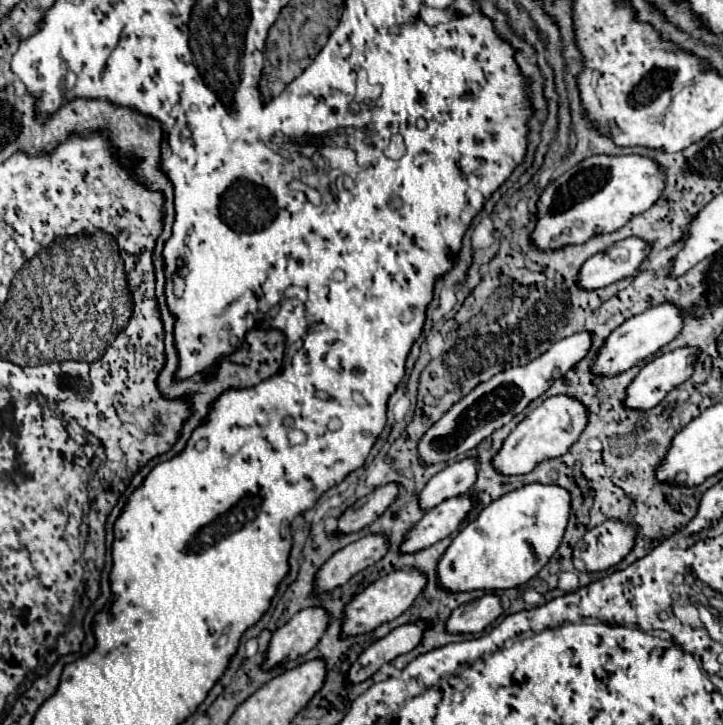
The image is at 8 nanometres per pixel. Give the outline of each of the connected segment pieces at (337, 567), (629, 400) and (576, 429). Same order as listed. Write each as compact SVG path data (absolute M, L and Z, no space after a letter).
M382 533L366 535L348 547L334 553L316 575L316 591L332 591L344 583L358 571L380 561L388 551L388 537Z
M680 347L646 363L626 391L626 405L648 411L656 407L668 391L682 385L692 373L700 349Z
M562 393L548 397L510 433L500 453L494 457L494 465L504 475L530 473L538 463L564 455L578 441L586 425L588 425L588 407L582 401Z

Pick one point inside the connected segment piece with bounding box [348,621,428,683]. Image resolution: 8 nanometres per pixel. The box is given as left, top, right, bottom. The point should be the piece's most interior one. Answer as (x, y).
(402, 639)

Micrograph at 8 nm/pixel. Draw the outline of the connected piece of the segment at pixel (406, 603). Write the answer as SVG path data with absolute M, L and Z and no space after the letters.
M420 569L392 571L392 573L384 575L382 579L374 581L370 587L366 587L360 595L356 595L346 605L342 635L344 637L348 637L348 635L364 635L364 633L374 631L378 625L400 617L414 603L414 599L422 593L426 581L428 581L428 577L424 577L424 573L420 573Z

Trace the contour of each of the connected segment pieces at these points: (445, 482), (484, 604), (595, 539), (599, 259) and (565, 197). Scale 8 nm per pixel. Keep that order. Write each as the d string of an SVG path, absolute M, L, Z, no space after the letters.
M466 457L462 461L454 461L444 471L436 473L420 493L420 507L428 511L444 499L468 493L476 483L478 463L478 457Z
M486 593L484 597L460 605L452 611L446 629L450 633L480 633L488 625L492 625L504 613L502 601L494 593Z
M606 519L602 525L590 529L574 547L574 557L582 559L586 563L588 571L604 571L616 563L620 563L630 551L632 545L636 545L636 525L634 523L624 523L620 519Z
M626 237L612 247L590 257L580 271L578 285L582 289L600 289L638 271L640 263L648 257L650 243L640 237Z
M592 155L554 179L538 201L538 221L532 241L540 249L586 243L600 233L612 233L634 215L650 209L664 189L664 169L642 155Z

